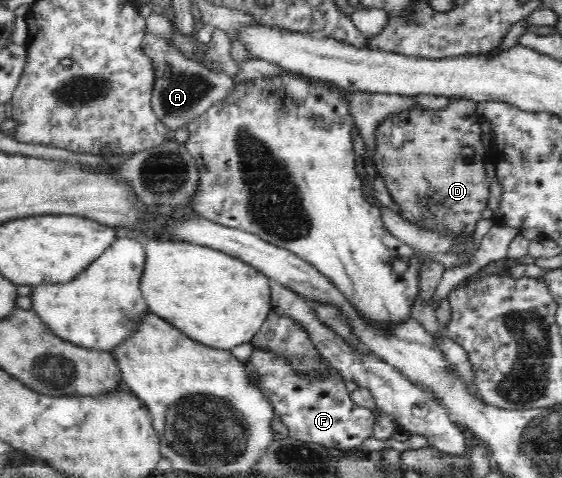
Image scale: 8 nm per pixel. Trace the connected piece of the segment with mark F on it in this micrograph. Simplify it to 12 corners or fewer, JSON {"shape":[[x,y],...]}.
{"shape":[[254,350],[260,391],[289,437],[357,450],[375,413],[351,401],[331,366],[323,381]]}

